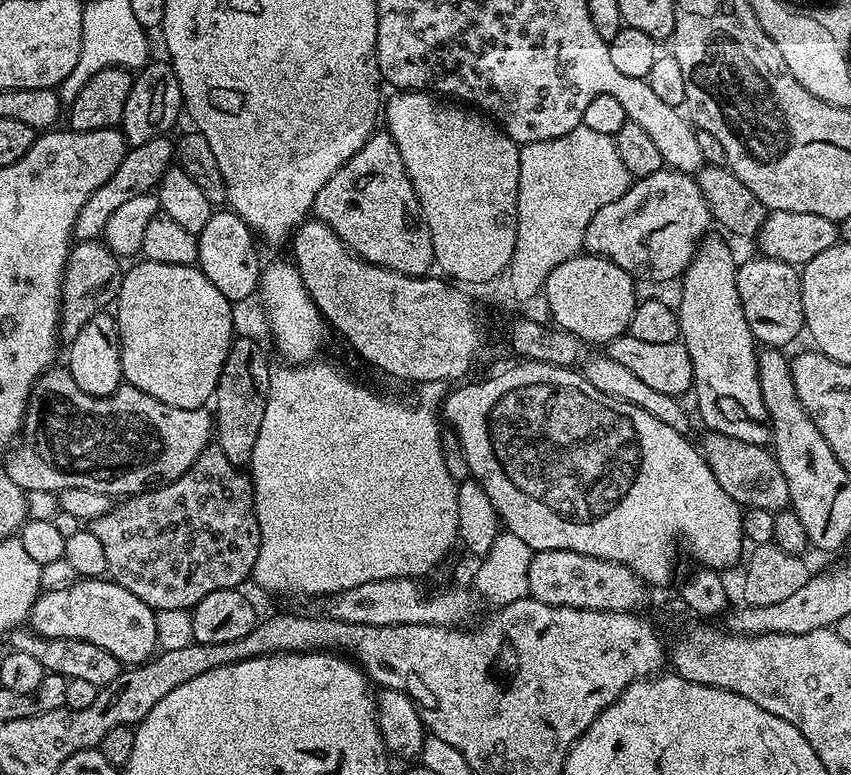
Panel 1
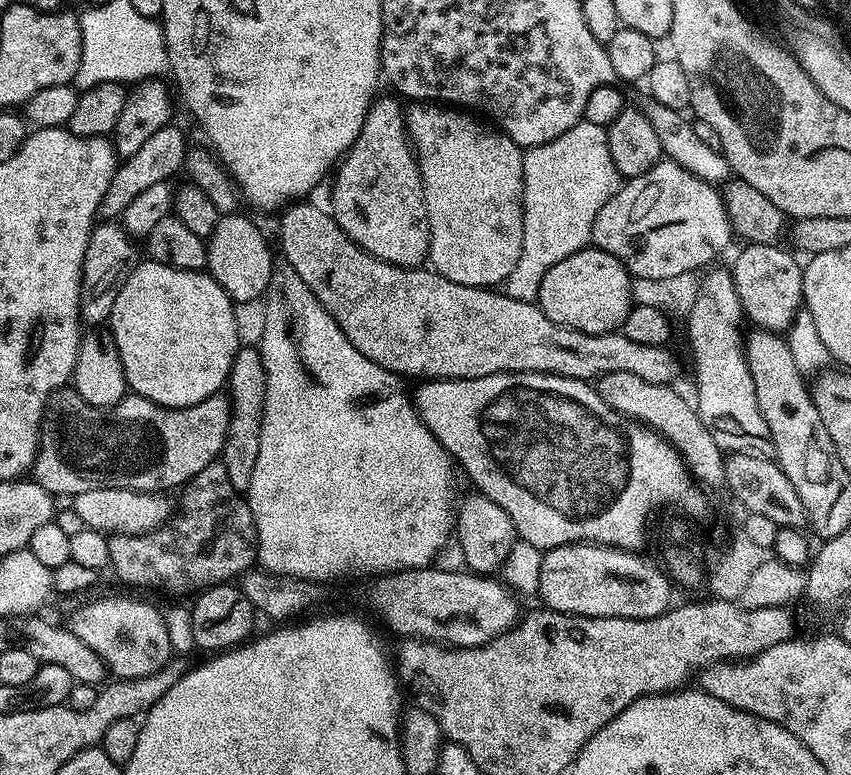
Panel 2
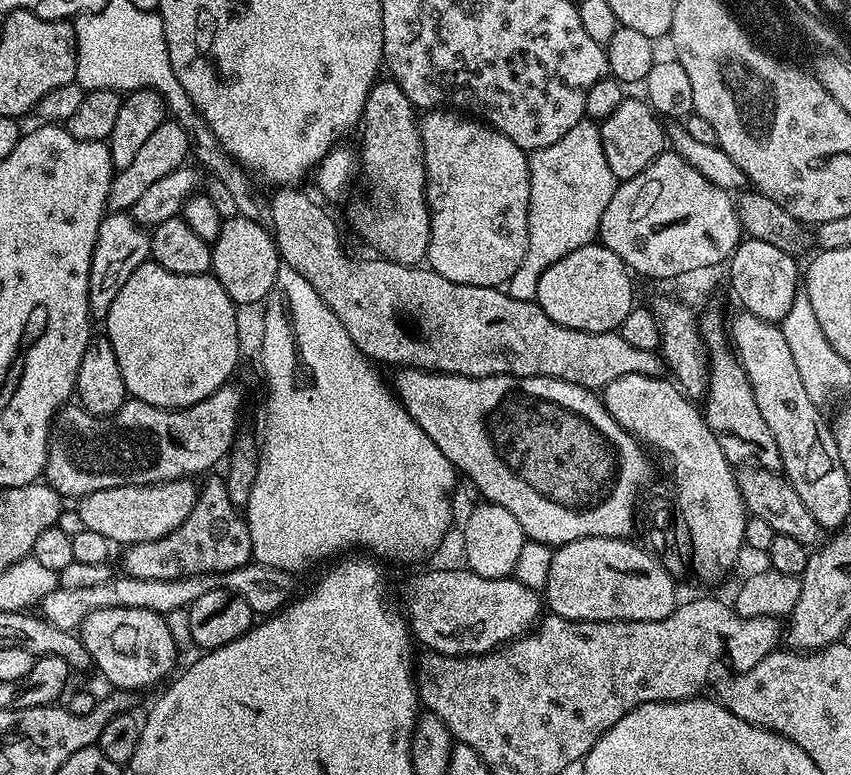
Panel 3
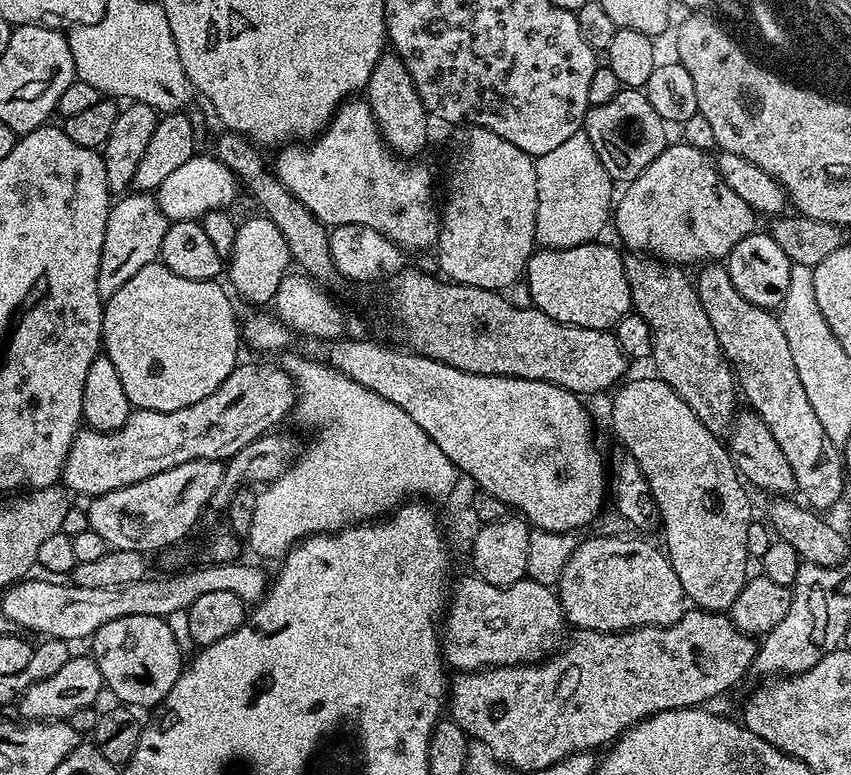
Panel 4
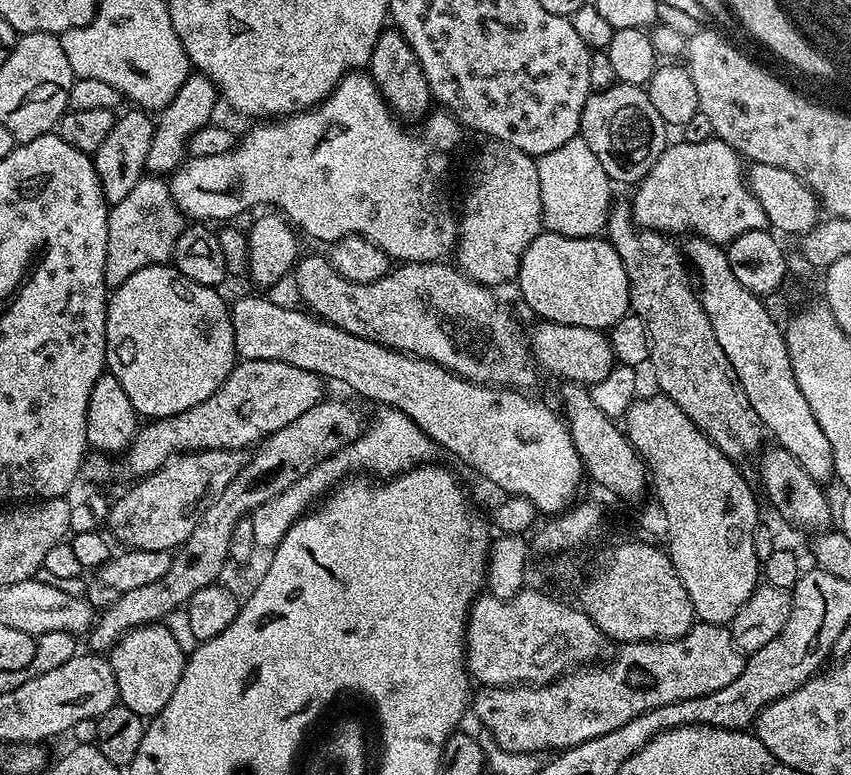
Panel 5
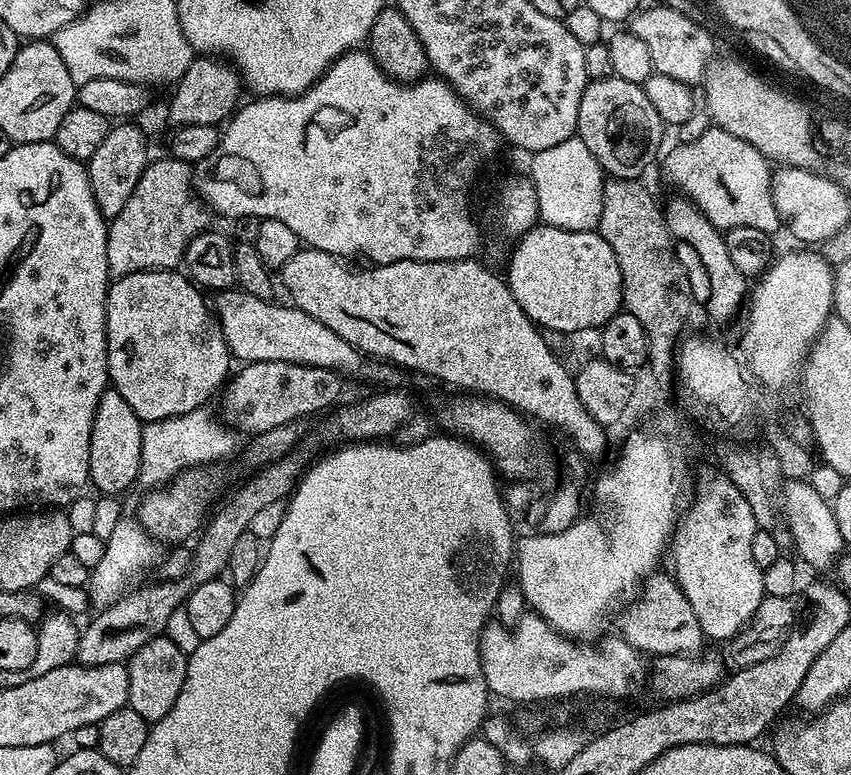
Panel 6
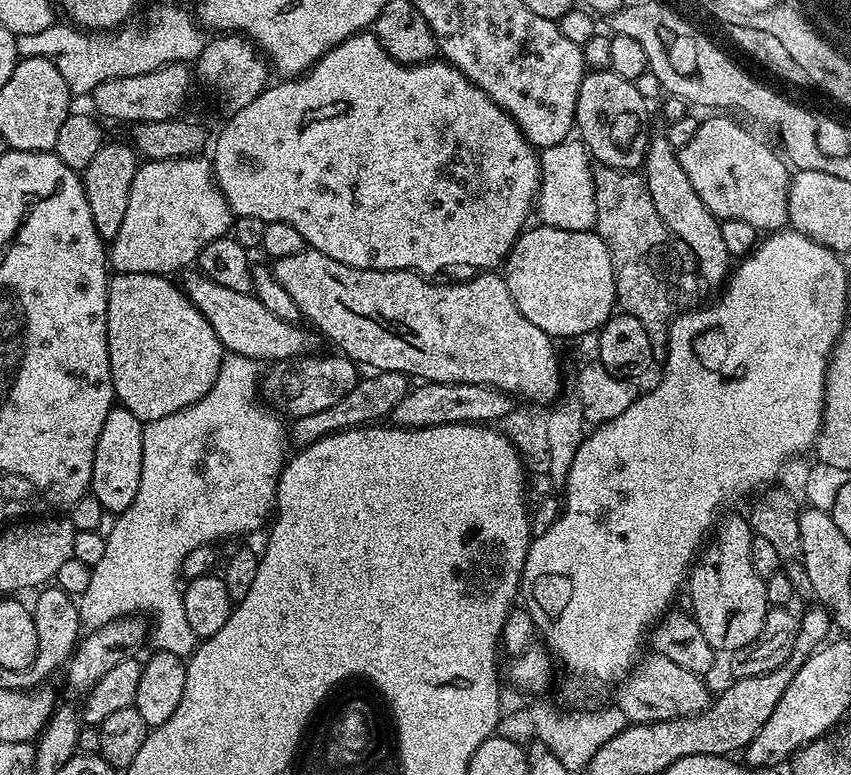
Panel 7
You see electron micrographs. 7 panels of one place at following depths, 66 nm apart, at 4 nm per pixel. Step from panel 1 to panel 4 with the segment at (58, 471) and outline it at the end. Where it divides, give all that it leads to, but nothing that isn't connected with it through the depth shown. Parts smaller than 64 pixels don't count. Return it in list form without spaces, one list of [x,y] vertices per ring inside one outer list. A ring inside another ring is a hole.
[[[237,363],[235,370],[228,375],[226,382],[214,390],[214,394],[206,394],[202,402],[194,402],[194,406],[186,406],[173,412],[159,412],[138,408],[126,418],[126,422],[116,432],[95,432],[93,428],[81,427],[74,442],[70,446],[70,454],[64,463],[62,484],[69,493],[81,492],[85,498],[101,496],[110,490],[118,490],[122,486],[130,486],[134,482],[142,482],[146,478],[154,478],[154,474],[162,474],[162,470],[170,470],[174,466],[182,466],[182,462],[195,460],[218,460],[226,462],[238,450],[250,446],[260,436],[267,436],[296,407],[296,385],[288,377],[283,367],[272,364]]]

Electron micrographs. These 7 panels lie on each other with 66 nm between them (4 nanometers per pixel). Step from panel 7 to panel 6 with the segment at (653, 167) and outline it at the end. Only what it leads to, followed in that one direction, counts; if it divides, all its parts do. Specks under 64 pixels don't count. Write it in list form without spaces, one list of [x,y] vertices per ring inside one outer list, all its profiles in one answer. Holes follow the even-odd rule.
[[[676,194],[668,205],[663,205],[662,215],[673,240],[683,247],[685,244],[696,255],[696,260],[700,263],[705,278],[708,279],[707,319],[717,320],[718,323],[724,324],[727,320],[734,319],[739,312],[741,315],[746,304],[746,297],[750,292],[750,284],[738,270],[738,266],[734,266],[734,261],[730,258],[730,250],[726,250],[724,232],[713,226],[706,216],[696,209],[696,205],[683,194]]]

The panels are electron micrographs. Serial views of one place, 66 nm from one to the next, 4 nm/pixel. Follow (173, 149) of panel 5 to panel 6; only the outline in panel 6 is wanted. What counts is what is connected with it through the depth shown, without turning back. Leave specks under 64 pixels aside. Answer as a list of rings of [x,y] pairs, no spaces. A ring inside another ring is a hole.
[[[200,54],[193,59],[186,74],[182,74],[182,78],[176,81],[174,91],[176,93],[168,104],[168,120],[172,126],[190,126],[191,124],[220,126],[237,111],[241,103],[242,81],[235,67],[229,66],[223,59]]]

